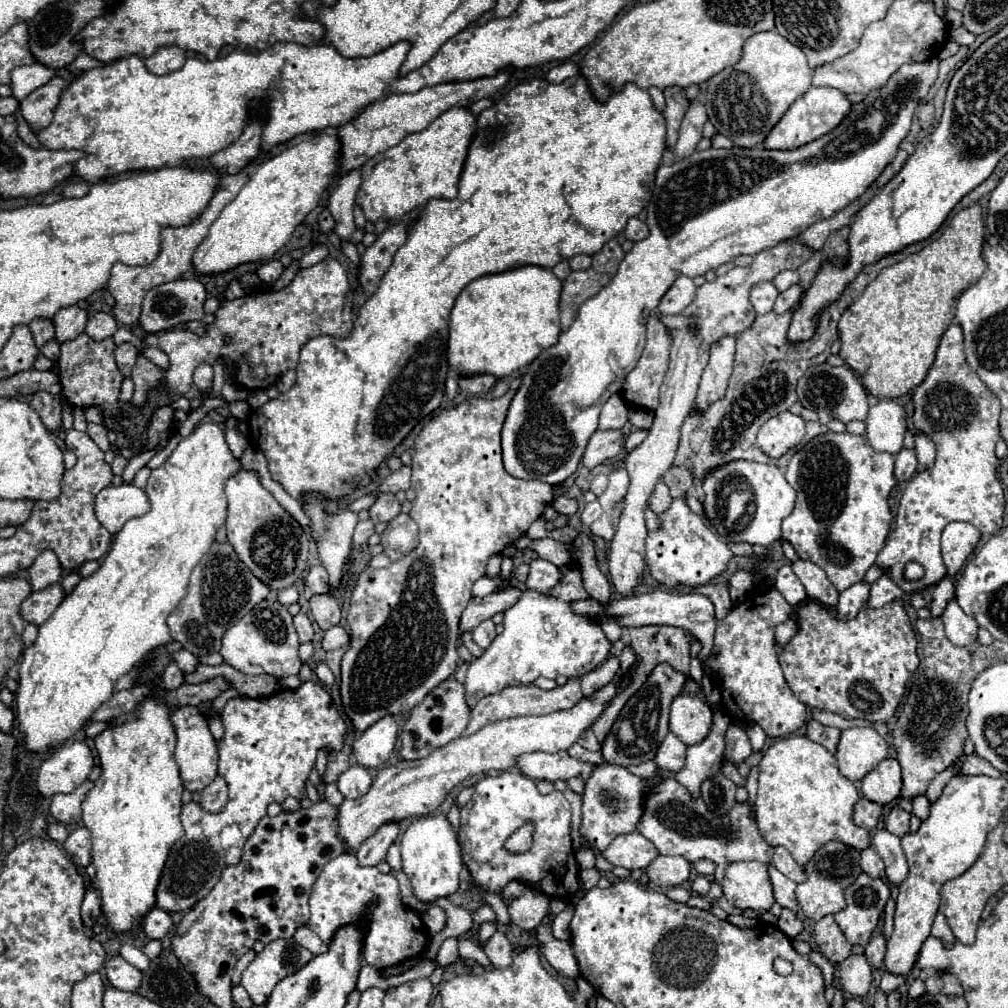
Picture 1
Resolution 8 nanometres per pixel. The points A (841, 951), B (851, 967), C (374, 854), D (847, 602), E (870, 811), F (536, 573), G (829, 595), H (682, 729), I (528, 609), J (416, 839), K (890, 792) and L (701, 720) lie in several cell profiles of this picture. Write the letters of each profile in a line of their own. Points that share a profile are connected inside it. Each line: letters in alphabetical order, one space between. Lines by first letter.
A
B
C
D
E
F
G
H L
I
J
K

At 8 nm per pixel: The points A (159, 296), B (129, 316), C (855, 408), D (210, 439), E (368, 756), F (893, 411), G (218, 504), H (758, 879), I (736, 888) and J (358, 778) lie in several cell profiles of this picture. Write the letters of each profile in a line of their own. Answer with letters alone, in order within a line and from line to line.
A
B
C
D G
E
F
H I
J

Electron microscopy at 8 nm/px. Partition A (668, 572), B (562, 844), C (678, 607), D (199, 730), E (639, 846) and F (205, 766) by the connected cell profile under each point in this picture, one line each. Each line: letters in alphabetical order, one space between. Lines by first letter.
A
B
C
D F
E

